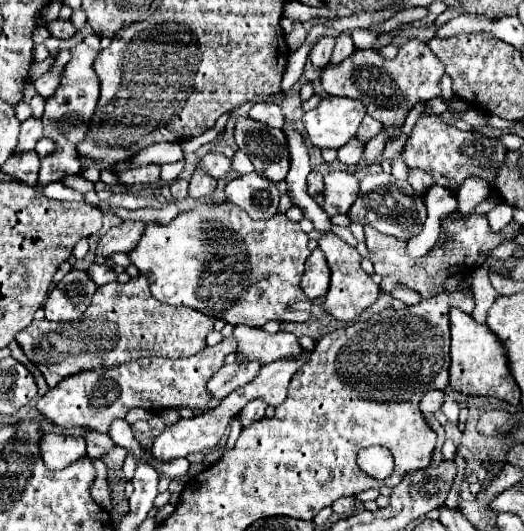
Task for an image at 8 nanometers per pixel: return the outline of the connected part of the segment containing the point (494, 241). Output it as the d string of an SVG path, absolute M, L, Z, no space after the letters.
M469 215L463 219L443 219L441 221L441 235L437 243L429 249L427 255L415 259L407 253L407 241L395 239L391 235L383 235L375 231L373 227L363 227L365 229L365 245L369 249L369 259L375 267L375 273L381 277L381 293L391 293L395 289L395 283L409 287L413 291L419 291L423 299L429 299L443 289L443 283L447 283L451 277L459 275L463 271L463 265L455 265L453 259L465 259L465 257L477 257L477 265L481 265L487 255L503 243L501 231L493 231L485 215Z

